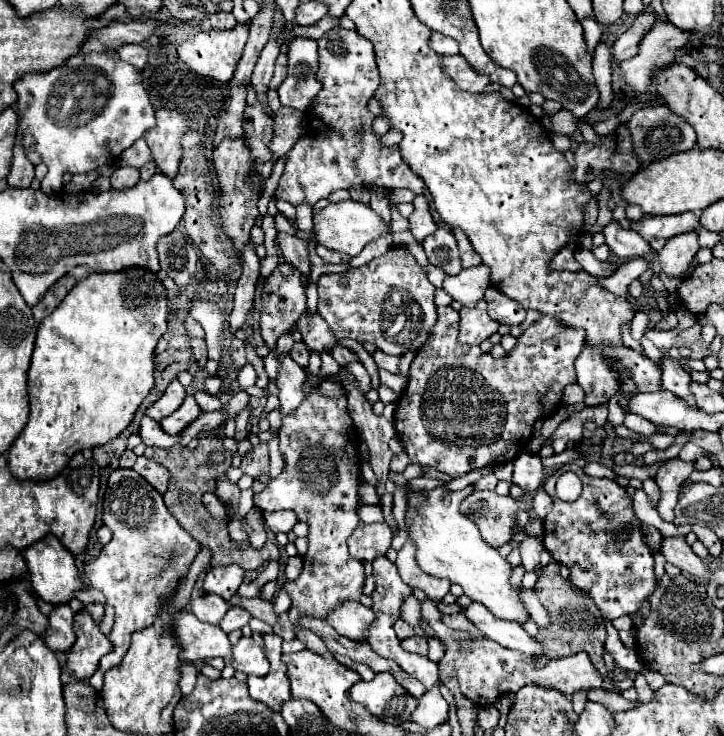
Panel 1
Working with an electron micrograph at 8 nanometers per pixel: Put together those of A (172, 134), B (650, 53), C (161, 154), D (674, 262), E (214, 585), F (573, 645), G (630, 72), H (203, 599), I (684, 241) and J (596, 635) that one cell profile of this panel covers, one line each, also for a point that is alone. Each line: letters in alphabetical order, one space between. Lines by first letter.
A C
B G
D I
E
F J
H

